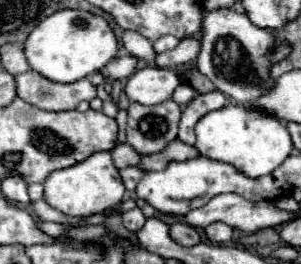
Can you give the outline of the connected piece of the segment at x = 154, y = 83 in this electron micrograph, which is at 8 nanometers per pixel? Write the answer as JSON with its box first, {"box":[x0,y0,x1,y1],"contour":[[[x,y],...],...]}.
{"box":[126,65,184,105],"contour":[[[154,65],[138,69],[132,77],[126,81],[126,97],[130,103],[140,105],[158,105],[172,97],[174,89],[184,83],[182,75],[172,69],[160,69]]]}

